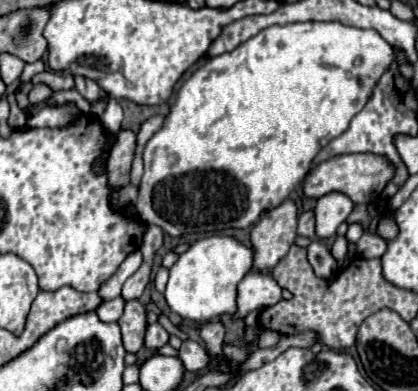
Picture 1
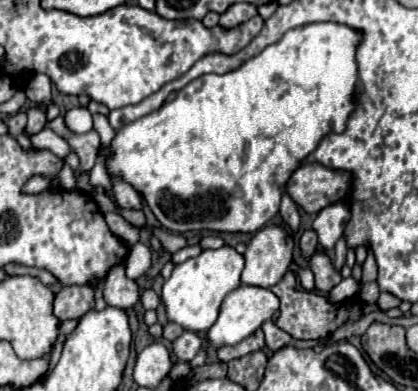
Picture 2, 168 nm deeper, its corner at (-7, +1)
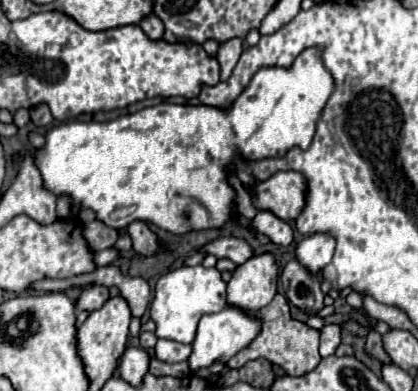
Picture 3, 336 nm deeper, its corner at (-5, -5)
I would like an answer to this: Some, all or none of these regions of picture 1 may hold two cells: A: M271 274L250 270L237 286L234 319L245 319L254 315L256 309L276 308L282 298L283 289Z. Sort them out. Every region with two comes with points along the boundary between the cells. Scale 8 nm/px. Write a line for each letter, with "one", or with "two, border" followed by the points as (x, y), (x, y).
A: one

